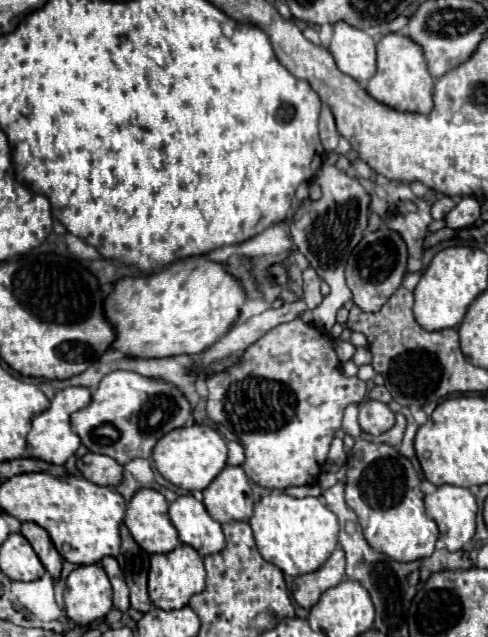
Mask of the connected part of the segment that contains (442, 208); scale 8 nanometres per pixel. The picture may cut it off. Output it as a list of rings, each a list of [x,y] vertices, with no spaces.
[[[442,197],[432,205],[432,217],[434,219],[444,219],[444,215],[454,207],[454,201],[450,197]]]

